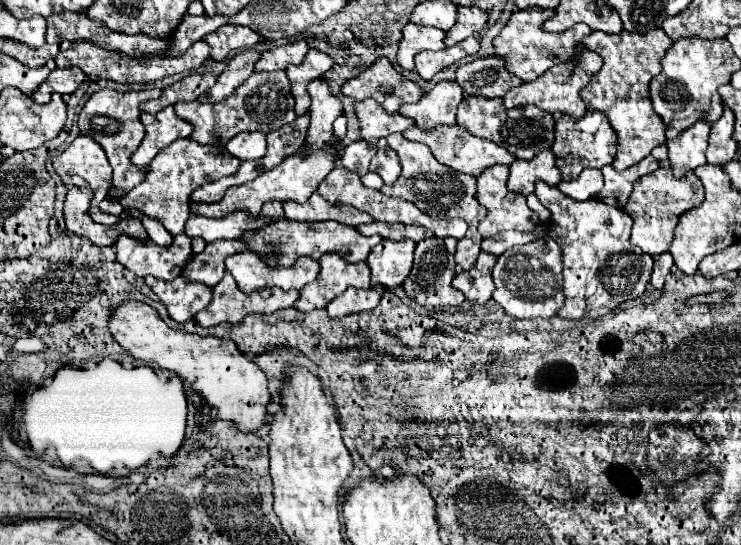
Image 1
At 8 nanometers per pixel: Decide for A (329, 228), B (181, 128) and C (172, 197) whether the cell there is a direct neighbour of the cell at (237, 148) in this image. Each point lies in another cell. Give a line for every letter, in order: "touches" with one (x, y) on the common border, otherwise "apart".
A: apart
B: apart
C: touches (231, 154)

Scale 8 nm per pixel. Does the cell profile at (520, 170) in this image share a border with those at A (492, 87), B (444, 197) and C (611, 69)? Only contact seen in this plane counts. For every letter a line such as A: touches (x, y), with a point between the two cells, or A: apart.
A: apart
B: apart
C: apart

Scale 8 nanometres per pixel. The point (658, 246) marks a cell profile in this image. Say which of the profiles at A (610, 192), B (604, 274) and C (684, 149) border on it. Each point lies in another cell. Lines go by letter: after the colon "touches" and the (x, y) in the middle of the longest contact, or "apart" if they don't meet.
A: touches (633, 185)
B: touches (630, 234)
C: touches (677, 174)

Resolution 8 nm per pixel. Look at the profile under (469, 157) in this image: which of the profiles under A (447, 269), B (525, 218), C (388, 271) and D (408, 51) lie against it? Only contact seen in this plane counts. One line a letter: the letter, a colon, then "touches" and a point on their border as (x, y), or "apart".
A: apart
B: touches (490, 166)
C: apart
D: apart

